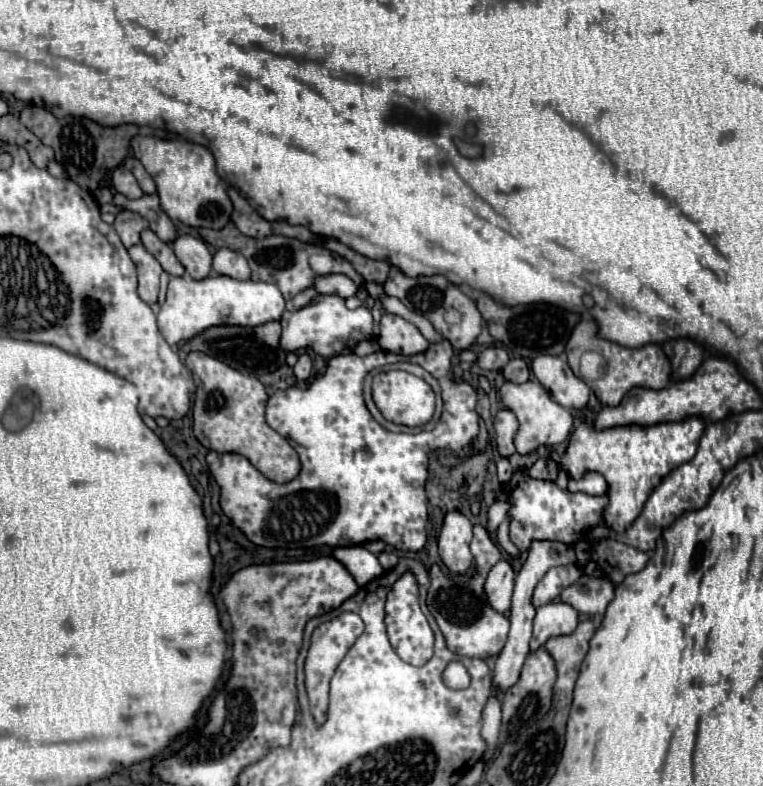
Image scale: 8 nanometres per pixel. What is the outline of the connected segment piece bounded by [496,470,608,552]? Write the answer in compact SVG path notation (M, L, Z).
M516 470L510 482L504 484L502 492L496 496L502 502L510 504L510 540L522 550L530 550L530 542L566 542L574 546L580 538L584 538L596 526L604 526L604 508L608 502L608 494L590 496L586 492L570 492L562 490L556 482L546 482L540 478L530 478L526 470Z

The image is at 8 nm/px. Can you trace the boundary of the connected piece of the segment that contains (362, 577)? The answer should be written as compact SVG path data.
M362 546L336 548L334 556L348 568L348 572L356 578L360 586L366 586L366 582L378 578L384 572L378 558Z

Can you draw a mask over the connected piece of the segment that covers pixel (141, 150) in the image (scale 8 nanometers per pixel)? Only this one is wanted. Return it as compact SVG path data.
M134 136L132 138L134 156L144 164L148 174L154 178L158 186L160 206L172 218L180 220L188 226L206 226L220 230L228 224L232 204L226 194L226 186L222 186L220 176L214 168L214 156L208 148L186 142L186 140L158 140L154 136Z

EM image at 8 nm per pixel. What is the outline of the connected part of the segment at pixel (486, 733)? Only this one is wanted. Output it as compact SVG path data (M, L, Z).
M490 698L484 708L482 718L484 718L482 736L488 742L488 752L484 754L484 762L488 762L496 754L496 740L498 740L498 730L500 730L500 700Z

